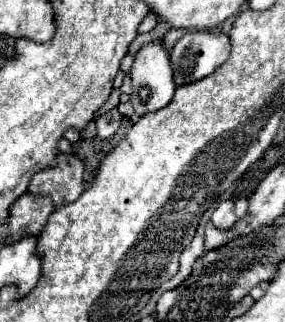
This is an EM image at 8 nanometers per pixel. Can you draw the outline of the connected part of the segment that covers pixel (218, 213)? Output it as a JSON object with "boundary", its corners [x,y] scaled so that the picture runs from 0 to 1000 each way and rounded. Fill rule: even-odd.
{"boundary":[[[804,618],[804,624],[782,624],[782,630],[754,649],[740,686],[747,686],[747,699],[754,699],[761,711],[811,711],[811,705],[825,699],[825,686],[832,686],[832,674],[825,674],[825,661],[818,661],[818,624],[811,624],[811,618]]]}

